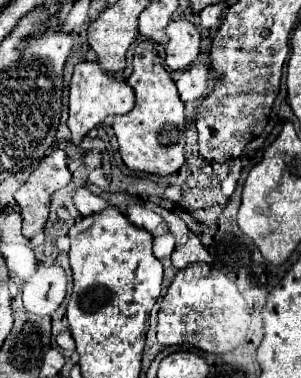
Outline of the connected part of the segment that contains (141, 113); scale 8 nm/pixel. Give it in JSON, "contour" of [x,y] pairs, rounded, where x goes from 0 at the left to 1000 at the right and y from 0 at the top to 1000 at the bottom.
{"contour":[[[498,106],[452,116],[445,185],[425,206],[425,222],[452,249],[452,280],[425,302],[385,307],[372,328],[412,434],[452,455],[492,455],[525,466],[578,460],[611,434],[611,376],[618,376],[611,275],[591,254],[578,212],[532,169],[532,153]]]}

